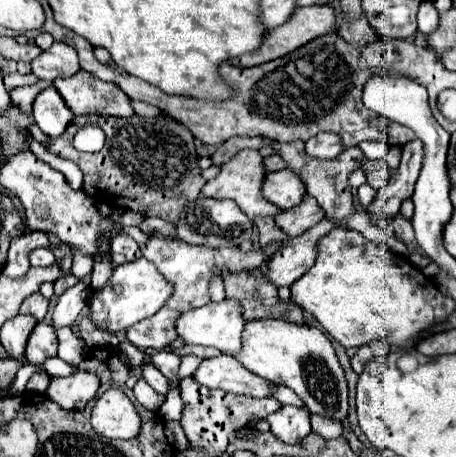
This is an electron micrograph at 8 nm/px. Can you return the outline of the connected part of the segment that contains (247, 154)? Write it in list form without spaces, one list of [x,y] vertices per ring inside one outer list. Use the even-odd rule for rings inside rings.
[[[242,149],[240,153],[236,153],[228,163],[222,165],[220,173],[206,181],[206,185],[202,187],[202,195],[204,197],[212,197],[212,199],[232,199],[236,201],[236,205],[248,215],[248,217],[274,217],[280,209],[276,209],[272,203],[268,203],[262,193],[260,193],[260,185],[264,179],[264,169],[262,169],[262,155],[258,151],[252,149]]]

